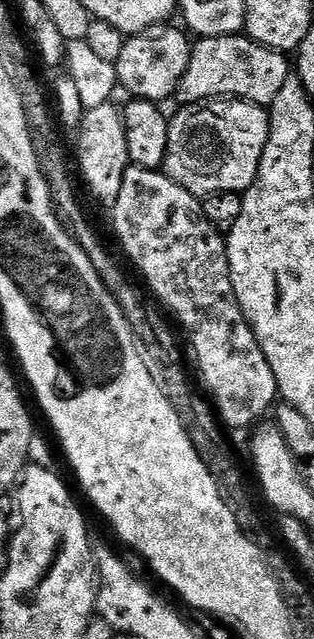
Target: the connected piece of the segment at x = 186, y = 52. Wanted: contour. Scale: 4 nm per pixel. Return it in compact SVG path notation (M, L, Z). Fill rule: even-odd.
M170 28L127 37L124 48L120 51L120 60L113 63L118 85L123 91L126 89L130 93L131 99L166 104L169 98L173 99L177 95L180 80L184 80L184 72L188 72L188 60L192 60L194 47L191 35L185 29L166 29Z

